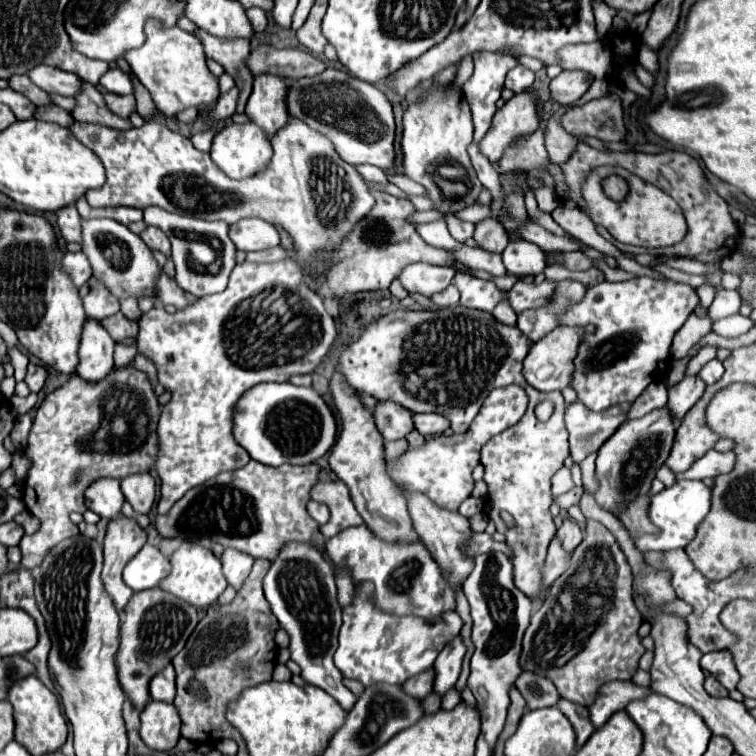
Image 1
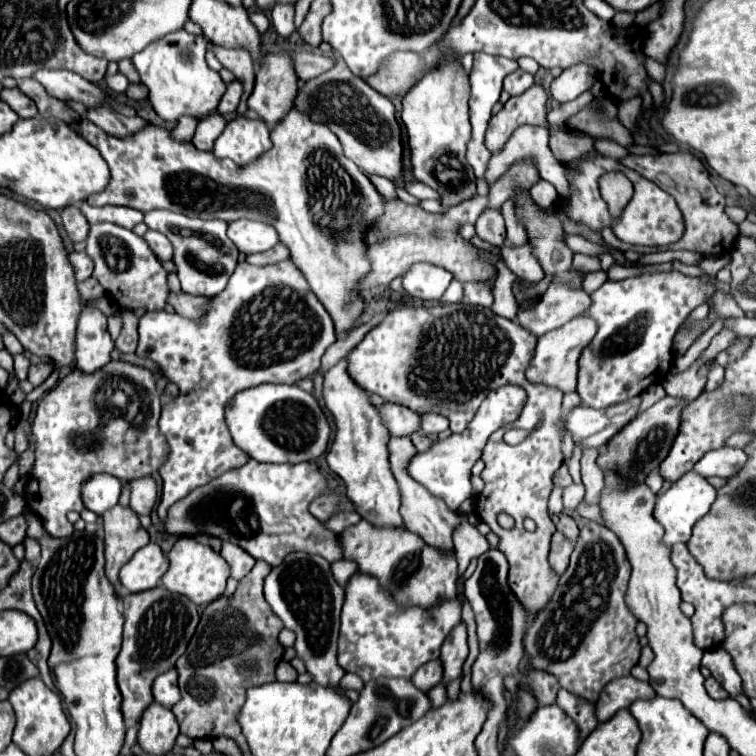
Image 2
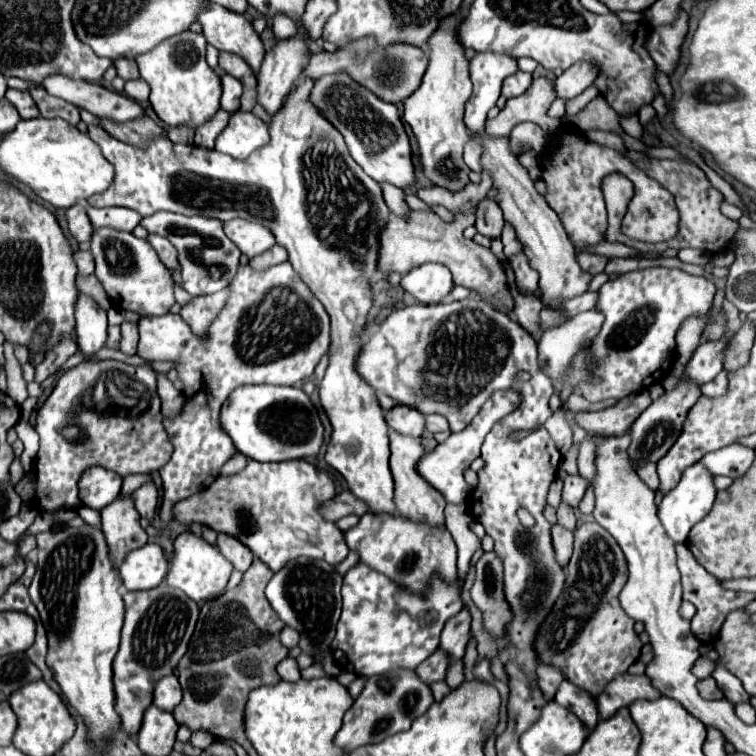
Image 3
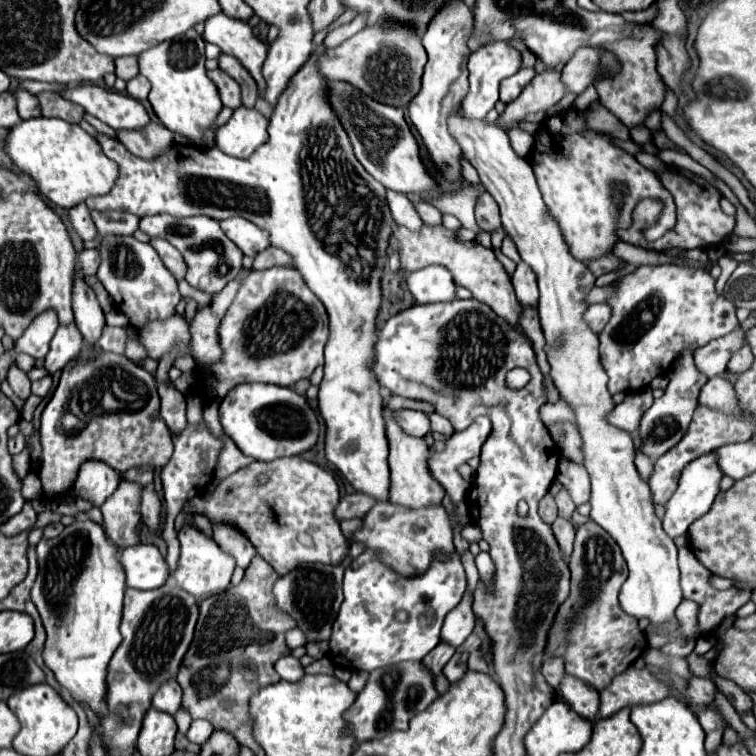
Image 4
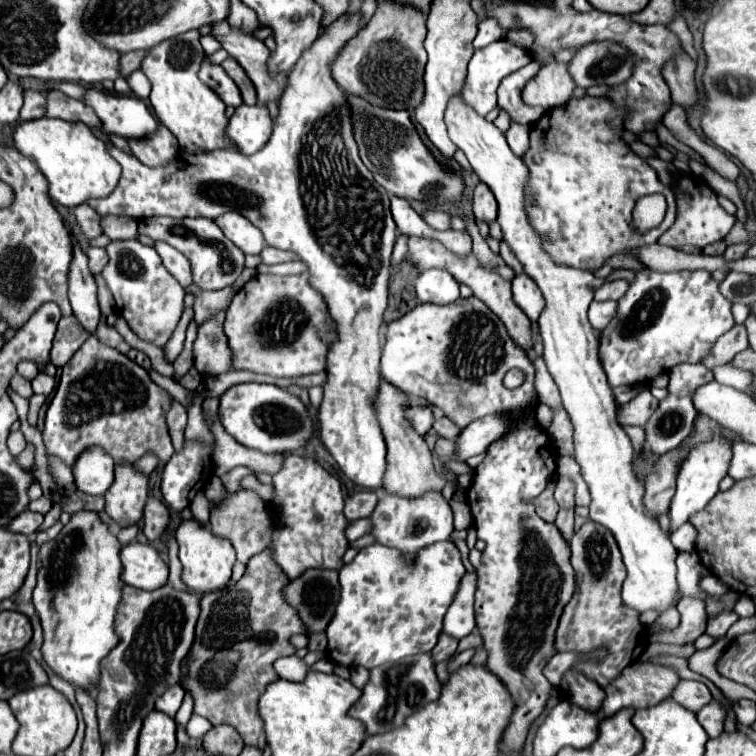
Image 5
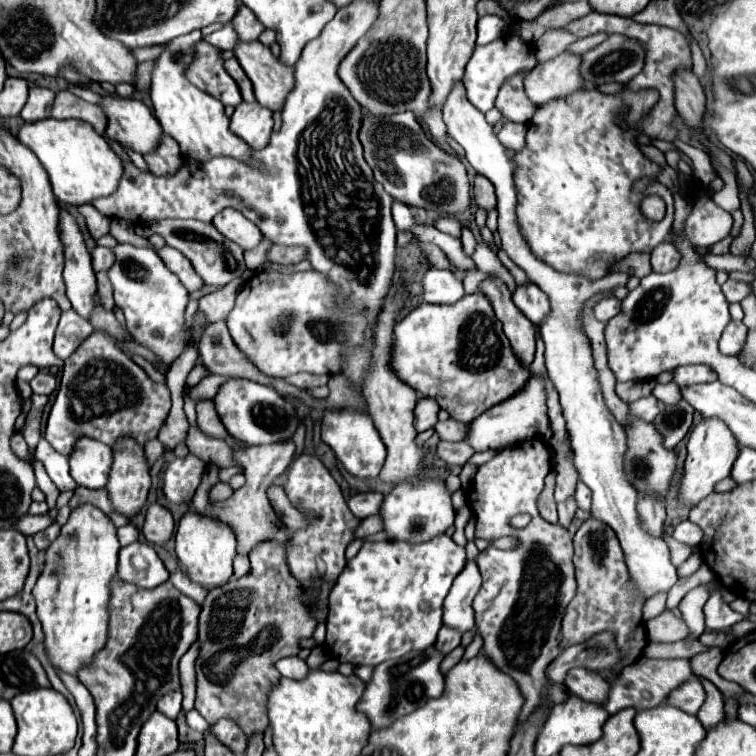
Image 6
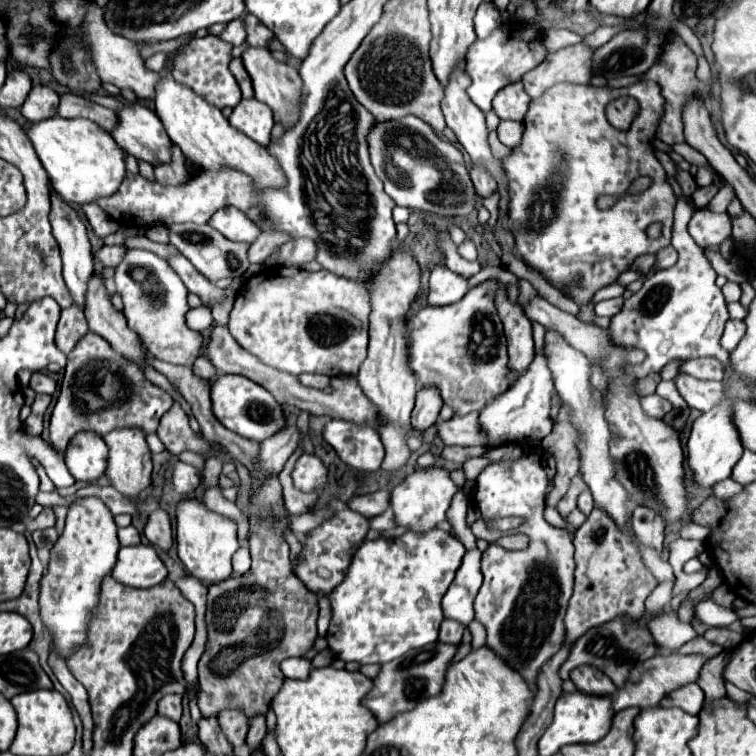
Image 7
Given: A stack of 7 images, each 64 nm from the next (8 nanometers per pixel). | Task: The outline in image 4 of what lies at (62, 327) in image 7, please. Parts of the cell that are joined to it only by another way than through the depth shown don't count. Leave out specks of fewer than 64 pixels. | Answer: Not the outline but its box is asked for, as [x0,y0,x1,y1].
[44,324,82,376]

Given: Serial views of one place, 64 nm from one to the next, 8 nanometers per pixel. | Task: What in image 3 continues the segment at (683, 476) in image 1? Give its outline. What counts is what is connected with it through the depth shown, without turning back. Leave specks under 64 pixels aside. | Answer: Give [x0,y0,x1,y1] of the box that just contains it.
[700,444,754,476]

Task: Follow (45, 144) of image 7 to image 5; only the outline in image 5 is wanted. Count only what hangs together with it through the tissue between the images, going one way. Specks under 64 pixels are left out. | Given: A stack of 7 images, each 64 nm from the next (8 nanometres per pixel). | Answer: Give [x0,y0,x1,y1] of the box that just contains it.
[14,118,120,208]

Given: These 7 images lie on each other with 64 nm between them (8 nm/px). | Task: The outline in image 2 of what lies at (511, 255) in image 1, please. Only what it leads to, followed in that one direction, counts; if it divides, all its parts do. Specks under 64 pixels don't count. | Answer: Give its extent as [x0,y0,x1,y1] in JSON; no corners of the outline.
[502,244,544,282]

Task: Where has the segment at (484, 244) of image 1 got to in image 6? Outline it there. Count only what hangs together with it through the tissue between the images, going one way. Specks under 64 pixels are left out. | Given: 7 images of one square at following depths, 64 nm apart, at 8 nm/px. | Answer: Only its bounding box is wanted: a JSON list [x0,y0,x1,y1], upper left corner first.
[472,176,496,212]

